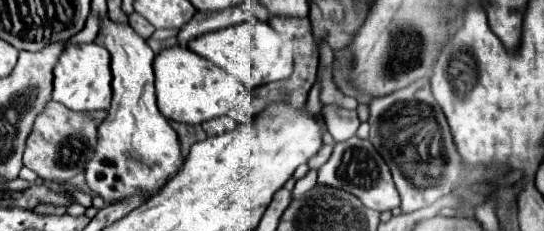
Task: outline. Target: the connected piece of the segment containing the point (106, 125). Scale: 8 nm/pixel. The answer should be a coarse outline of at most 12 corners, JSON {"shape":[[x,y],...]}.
{"shape":[[99,17],[113,101],[85,165],[107,203],[157,193],[183,165],[157,109],[155,53]]}

